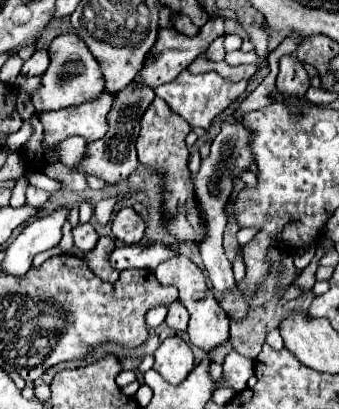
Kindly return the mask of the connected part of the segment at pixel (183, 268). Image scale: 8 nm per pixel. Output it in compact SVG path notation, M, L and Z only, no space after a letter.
M172 257L164 263L160 263L154 273L162 285L174 285L178 289L178 293L180 293L178 299L184 303L184 307L190 313L188 335L194 345L202 347L204 351L212 351L228 339L228 325L230 325L228 315L218 307L218 301L216 301L214 293L208 289L204 273L198 265L194 265L188 257Z

